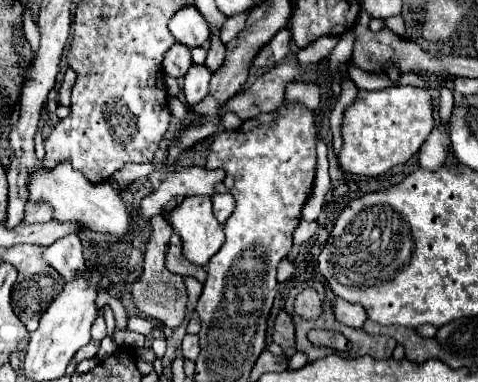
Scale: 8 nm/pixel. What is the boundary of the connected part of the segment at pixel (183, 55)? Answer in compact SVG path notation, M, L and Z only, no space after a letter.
M180 43L172 45L172 47L168 49L168 53L166 53L164 61L162 61L164 73L166 73L166 75L170 75L170 77L176 77L176 79L184 77L184 75L186 75L186 71L190 69L190 65L192 65L190 49L188 49L188 47L184 47L184 45L180 45Z

